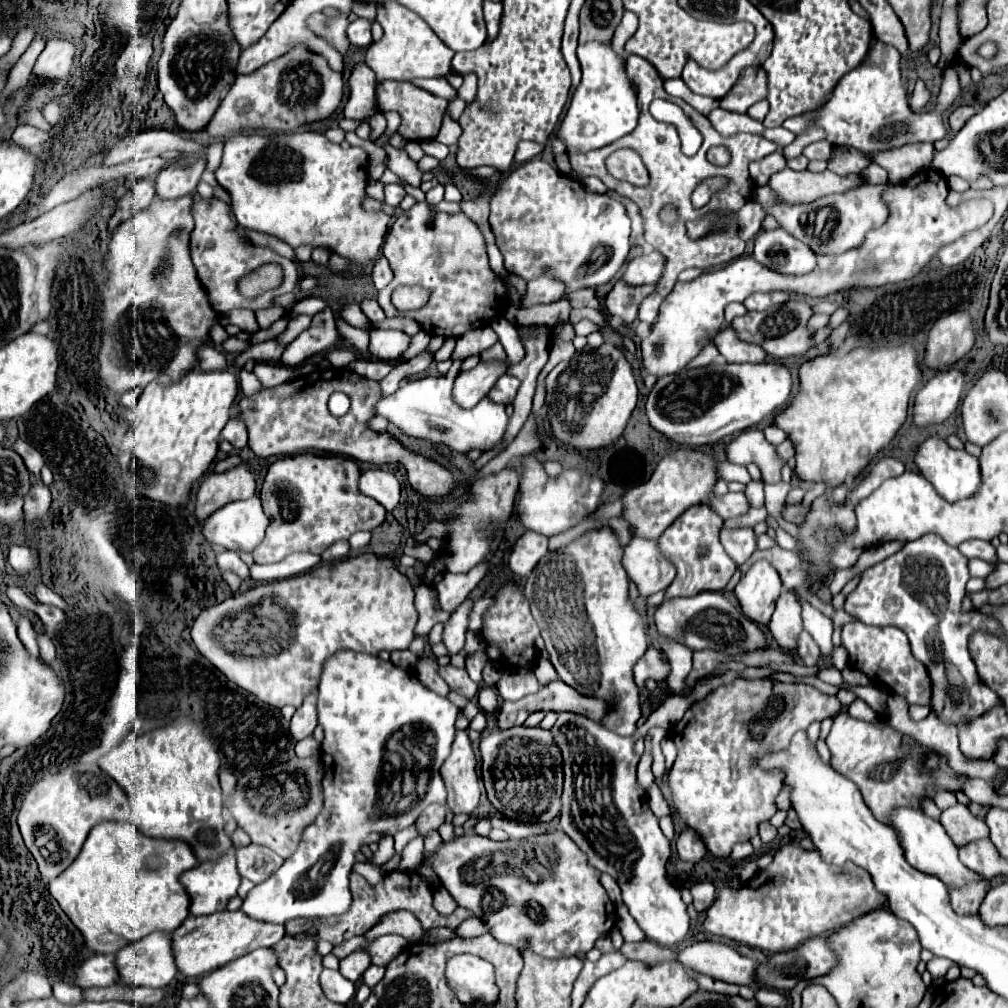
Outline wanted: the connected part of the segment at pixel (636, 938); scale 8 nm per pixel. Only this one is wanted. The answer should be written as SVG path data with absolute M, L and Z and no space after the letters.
M620 904L620 906L616 908L616 914L618 914L616 926L620 928L620 932L622 932L622 936L624 936L626 942L640 942L640 940L646 938L644 932L642 932L642 930L638 928L638 924L634 922L634 918L628 914L628 908L626 908L624 904Z

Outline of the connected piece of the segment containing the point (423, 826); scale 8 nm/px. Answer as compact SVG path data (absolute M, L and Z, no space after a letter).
M438 804L426 808L422 812L422 816L416 820L416 828L418 828L418 834L424 838L426 834L430 834L432 830L438 830L444 822L444 814L446 810L444 808L438 808Z

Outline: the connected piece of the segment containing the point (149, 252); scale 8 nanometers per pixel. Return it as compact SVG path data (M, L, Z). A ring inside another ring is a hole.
M192 194L172 200L154 198L148 208L118 224L112 232L106 260L108 282L104 292L104 342L98 354L100 382L112 392L126 392L136 386L144 388L162 370L170 372L170 376L178 376L178 372L182 372L182 368L190 368L190 364L196 368L194 344L206 344L210 340L208 332L210 326L216 324L218 316L206 302L204 288L196 276L190 256L190 232L194 230L192 206Z

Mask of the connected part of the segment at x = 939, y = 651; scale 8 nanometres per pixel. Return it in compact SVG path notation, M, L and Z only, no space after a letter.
M926 534L864 570L858 588L848 594L844 604L844 610L856 620L870 626L896 626L908 636L914 658L926 666L932 680L930 710L940 722L954 726L970 724L990 710L1004 706L1002 696L980 682L976 664L968 652L968 640L976 632L988 632L998 638L1006 634L1002 624L992 616L976 608L962 612L968 580L968 558L940 536Z

